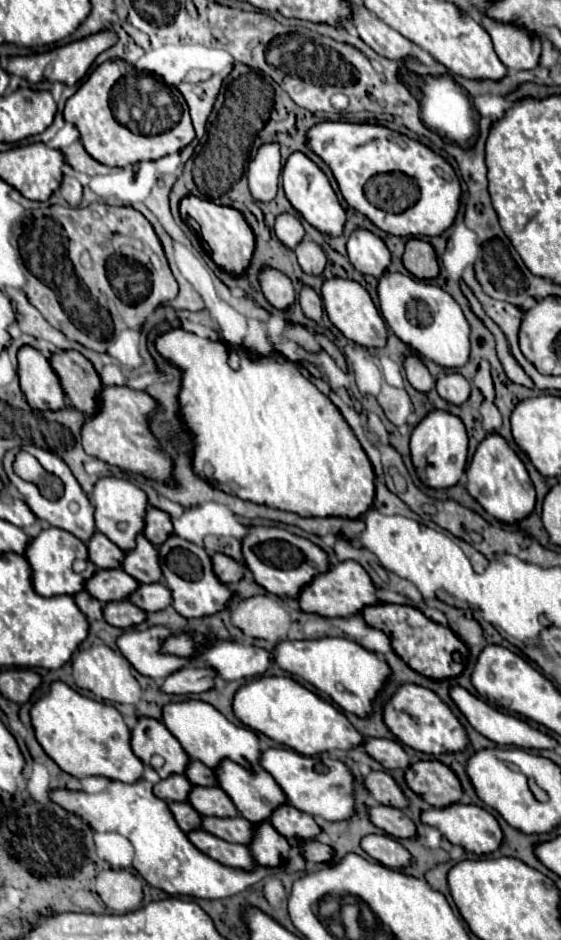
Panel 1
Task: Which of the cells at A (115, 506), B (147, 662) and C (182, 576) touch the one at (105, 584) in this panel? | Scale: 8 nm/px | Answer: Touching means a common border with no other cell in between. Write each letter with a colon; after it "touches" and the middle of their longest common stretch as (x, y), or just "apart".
A: apart
B: apart
C: apart

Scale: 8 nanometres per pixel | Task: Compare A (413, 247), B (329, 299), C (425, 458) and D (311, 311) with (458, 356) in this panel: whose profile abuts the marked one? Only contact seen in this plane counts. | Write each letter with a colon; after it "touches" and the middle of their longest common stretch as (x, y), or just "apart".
A: touches (419, 278)
B: touches (383, 318)
C: apart
D: apart

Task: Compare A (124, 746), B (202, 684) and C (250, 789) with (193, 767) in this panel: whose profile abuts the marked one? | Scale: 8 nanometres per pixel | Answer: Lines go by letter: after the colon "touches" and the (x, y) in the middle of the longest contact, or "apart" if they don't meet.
A: apart
B: apart
C: touches (215, 776)

